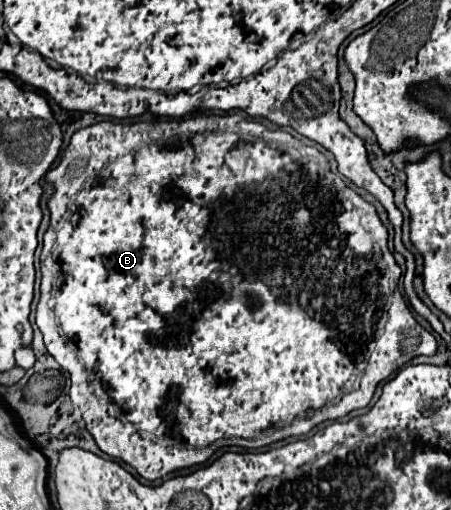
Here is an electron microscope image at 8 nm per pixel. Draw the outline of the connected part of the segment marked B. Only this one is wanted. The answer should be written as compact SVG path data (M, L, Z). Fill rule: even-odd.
M213 113L135 125L115 125L111 121L103 121L71 135L59 163L47 171L45 181L53 183L55 191L47 201L51 225L45 233L41 251L41 301L37 305L37 327L43 333L47 351L63 369L69 371L71 401L81 409L87 431L93 435L99 449L131 465L143 479L155 481L171 471L195 465L195 451L223 437L257 439L269 435L273 443L291 435L309 433L321 421L339 419L353 409L367 407L377 383L387 379L393 371L405 367L413 357L435 355L435 337L415 321L403 295L397 291L401 269L391 251L387 263L387 229L381 225L375 207L359 193L349 189L339 175L331 173L329 161L323 153L301 143L287 131L269 131L257 121L243 121L239 115ZM55 221L59 221L57 243L51 249Z

